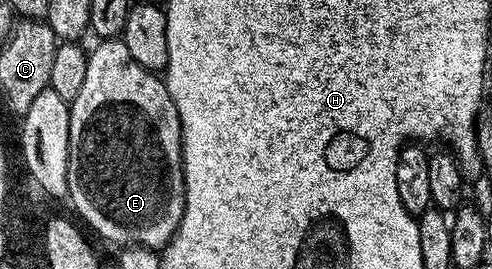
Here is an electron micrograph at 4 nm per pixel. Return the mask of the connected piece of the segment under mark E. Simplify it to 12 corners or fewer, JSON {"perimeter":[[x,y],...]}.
{"perimeter":[[121,38],[69,101],[81,223],[161,250],[186,205],[182,127]]}

